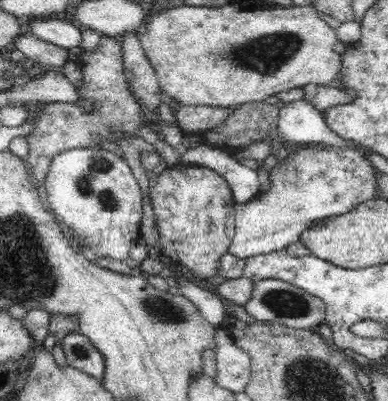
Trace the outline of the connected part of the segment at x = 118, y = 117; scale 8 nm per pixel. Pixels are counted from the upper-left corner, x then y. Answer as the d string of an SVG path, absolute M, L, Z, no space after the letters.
M101 35L98 47L92 52L82 52L75 64L82 71L82 85L76 87L78 97L86 99L93 110L86 113L75 102L50 103L36 110L34 131L26 136L26 165L35 182L45 180L54 156L59 152L73 148L101 148L104 142L115 142L119 145L120 139L141 137L139 128L152 125L145 117L123 74L123 57L118 39Z

